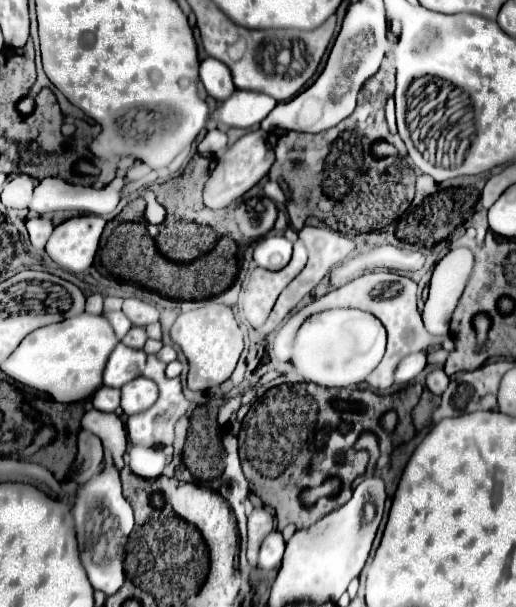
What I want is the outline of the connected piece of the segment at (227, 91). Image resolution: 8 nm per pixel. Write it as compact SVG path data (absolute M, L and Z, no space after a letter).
M205 58L201 62L201 82L207 94L213 96L217 102L227 100L235 92L231 70L215 58Z

